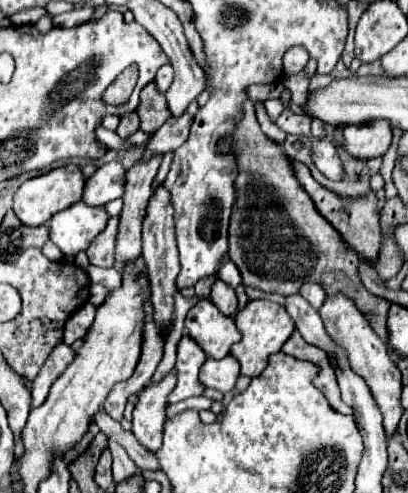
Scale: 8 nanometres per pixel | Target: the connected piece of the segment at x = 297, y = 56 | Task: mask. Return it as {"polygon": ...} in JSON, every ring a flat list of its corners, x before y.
{"polygon":[[291,47,283,55,283,71,287,75,289,73,299,73,299,71,305,69,307,61,309,61,309,53,303,47]]}

